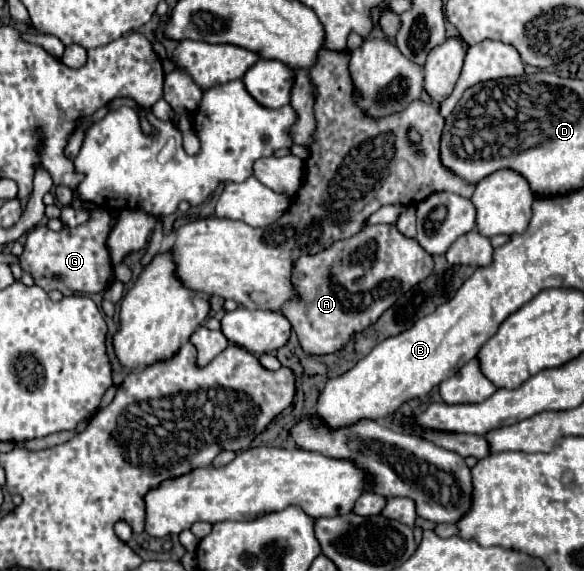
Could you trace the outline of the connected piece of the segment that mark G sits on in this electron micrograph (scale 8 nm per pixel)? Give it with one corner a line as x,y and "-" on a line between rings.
92,207
90,221
78,225
76,229
62,227
62,231
52,231
46,225
38,225
28,231
24,253
18,257
22,271
34,277
34,283
44,291
58,289
64,295
74,293
102,293
114,281
114,267
106,247
108,235
112,231
112,217
106,209

